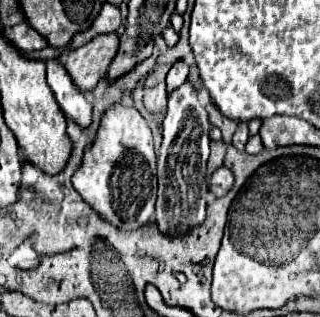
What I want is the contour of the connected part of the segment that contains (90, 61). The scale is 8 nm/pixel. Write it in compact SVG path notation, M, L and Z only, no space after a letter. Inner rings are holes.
M105 33L93 37L89 43L69 53L65 65L67 71L71 73L71 79L79 85L79 89L83 91L93 89L93 85L107 73L117 53L117 47L119 47L119 33Z

